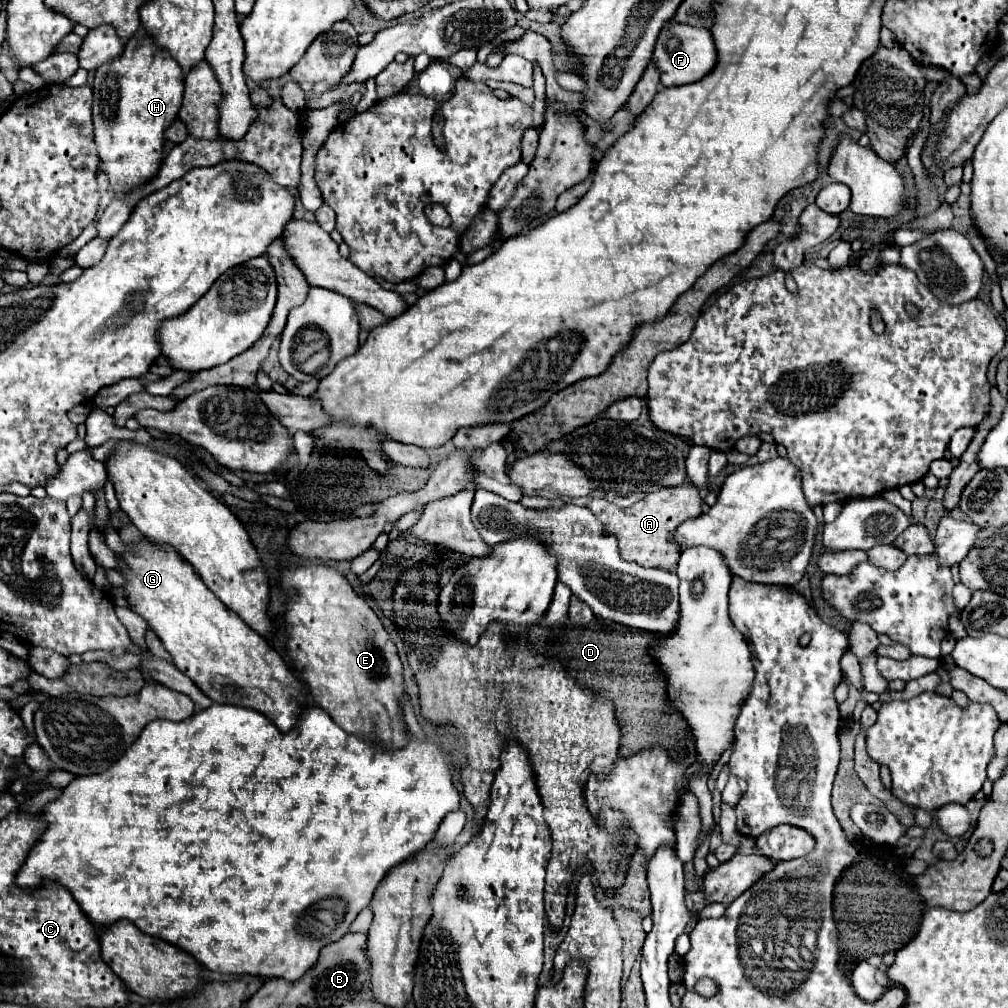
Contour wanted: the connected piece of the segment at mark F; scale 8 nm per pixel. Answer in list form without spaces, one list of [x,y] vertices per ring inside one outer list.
[[[669,21],[669,23],[665,23],[665,27],[661,29],[661,33],[657,37],[653,61],[661,73],[661,83],[665,87],[687,85],[687,83],[695,83],[699,79],[703,79],[713,69],[713,65],[717,63],[717,51],[713,45],[713,37],[707,29]]]

